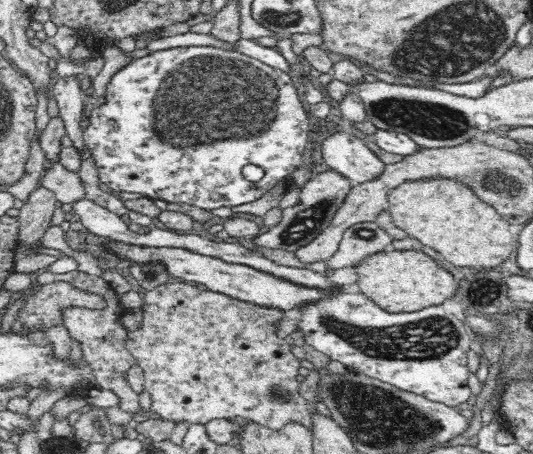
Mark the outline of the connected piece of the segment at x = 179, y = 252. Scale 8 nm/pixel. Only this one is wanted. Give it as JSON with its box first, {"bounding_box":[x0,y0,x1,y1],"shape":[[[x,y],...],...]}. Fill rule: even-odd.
{"bounding_box":[106,241,347,312],"shape":[[[108,241],[106,248],[107,252],[119,256],[121,261],[128,260],[131,265],[151,265],[152,263],[165,265],[165,269],[167,269],[167,273],[171,275],[171,278],[180,278],[186,283],[196,283],[196,285],[203,284],[212,292],[227,294],[230,298],[235,298],[242,302],[251,302],[258,306],[266,306],[266,308],[277,308],[282,312],[287,312],[287,310],[292,310],[296,307],[303,310],[309,304],[319,304],[321,300],[337,296],[337,294],[345,292],[347,288],[337,285],[331,289],[307,289],[299,285],[293,285],[289,281],[275,278],[271,274],[257,271],[249,266],[230,264],[221,261],[219,258],[208,257],[181,248],[155,248],[117,241]]]}

